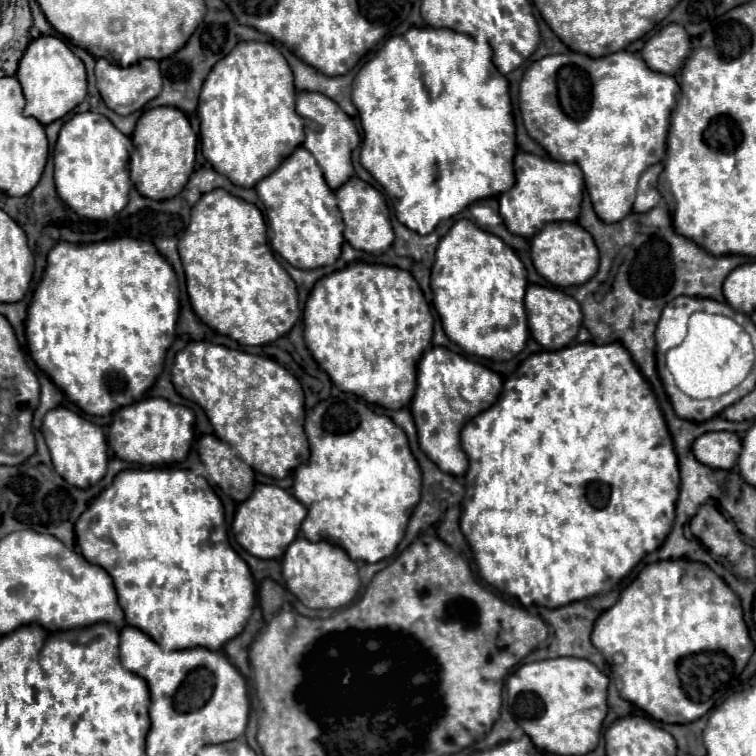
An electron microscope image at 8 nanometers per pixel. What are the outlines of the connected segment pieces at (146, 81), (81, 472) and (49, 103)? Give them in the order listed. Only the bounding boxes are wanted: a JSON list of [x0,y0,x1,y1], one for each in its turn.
[[96,59,162,115],[42,407,108,489],[16,35,86,125]]

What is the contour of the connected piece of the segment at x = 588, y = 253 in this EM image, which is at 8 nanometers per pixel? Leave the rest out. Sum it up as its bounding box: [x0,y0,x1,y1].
[530,221,600,287]

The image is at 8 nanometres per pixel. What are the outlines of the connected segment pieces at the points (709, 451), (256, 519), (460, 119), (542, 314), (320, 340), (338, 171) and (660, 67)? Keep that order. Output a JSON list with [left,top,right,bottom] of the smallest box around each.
[[692,431,742,469],[232,485,306,559],[352,27,516,235],[524,285,582,351],[304,261,432,410],[296,91,360,189],[640,23,690,75]]

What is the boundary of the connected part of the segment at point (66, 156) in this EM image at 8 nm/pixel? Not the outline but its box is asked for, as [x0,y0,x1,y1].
[54,113,130,221]

